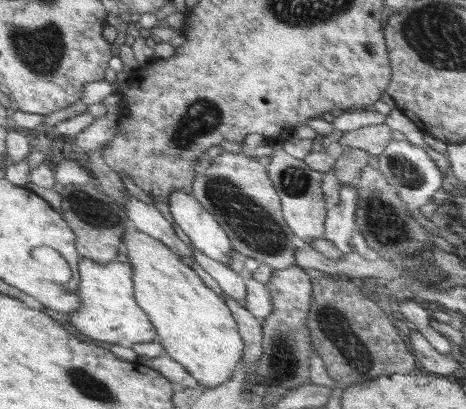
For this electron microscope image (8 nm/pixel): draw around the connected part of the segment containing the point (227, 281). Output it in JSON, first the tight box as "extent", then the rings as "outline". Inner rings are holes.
{"extent":[192,247,247,308],"outline":[[[197,247],[192,248],[192,256],[196,263],[219,283],[219,287],[227,296],[231,296],[239,306],[245,308],[247,298],[246,282],[230,267],[217,259],[211,258]]]}

